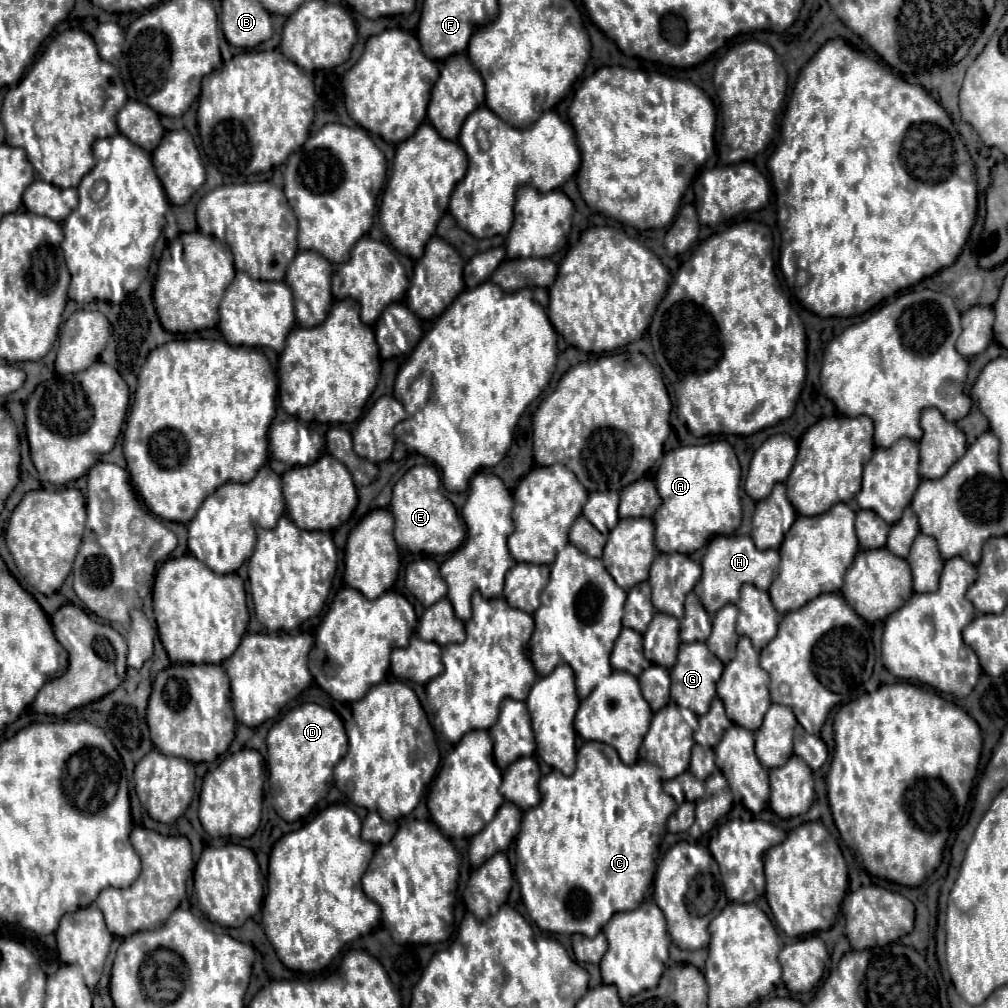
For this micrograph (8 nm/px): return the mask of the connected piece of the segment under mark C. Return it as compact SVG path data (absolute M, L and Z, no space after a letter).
M587 741L579 751L577 751L577 769L573 775L565 777L563 773L557 773L551 771L549 775L545 775L539 783L539 791L543 795L541 803L529 811L525 811L523 815L523 823L521 823L521 833L517 837L517 865L515 865L515 875L517 875L517 881L519 881L519 887L521 887L521 897L523 897L523 903L525 903L525 909L529 913L529 917L535 921L535 925L541 929L541 931L549 931L549 933L583 933L587 937L595 937L603 925L609 921L609 917L613 917L613 913L619 913L619 911L629 911L629 909L637 909L637 905L641 905L643 901L643 895L653 879L653 869L655 869L655 863L653 863L653 855L659 847L659 841L661 837L667 833L667 819L671 813L675 813L677 809L677 803L673 801L671 795L667 795L661 787L661 769L649 761L637 761L635 765L625 765L617 751L611 747L611 745L605 745L605 743L599 743L599 741Z

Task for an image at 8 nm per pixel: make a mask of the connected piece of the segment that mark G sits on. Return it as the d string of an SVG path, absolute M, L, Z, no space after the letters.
M695 641L693 645L681 645L677 665L671 669L671 699L695 715L705 715L715 697L715 685L723 675L723 663L707 649L705 643Z

